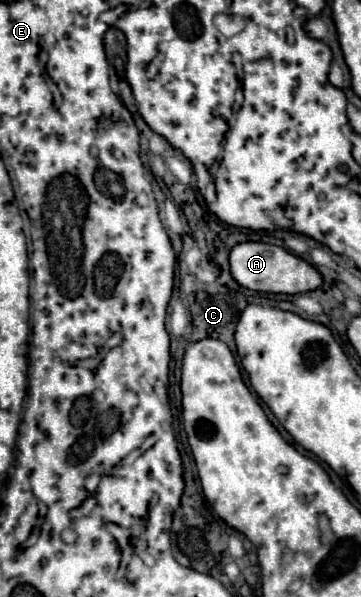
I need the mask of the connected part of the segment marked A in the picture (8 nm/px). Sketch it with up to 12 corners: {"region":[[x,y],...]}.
{"region":[[262,242],[230,250],[230,274],[248,290],[302,294],[322,276]]}

